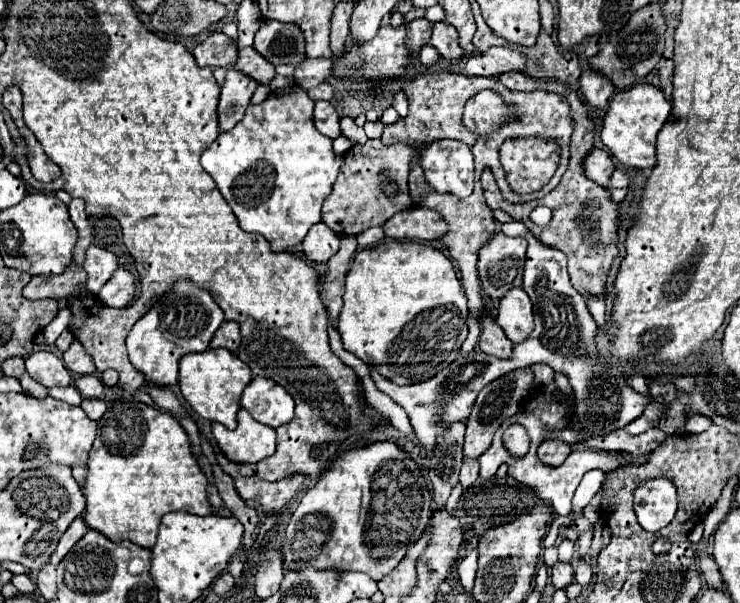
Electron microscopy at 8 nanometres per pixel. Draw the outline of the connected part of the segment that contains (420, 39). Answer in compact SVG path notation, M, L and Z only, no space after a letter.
M418 19L418 21L410 23L410 27L408 27L408 47L418 51L424 43L430 41L430 33L432 33L432 25L426 19Z

